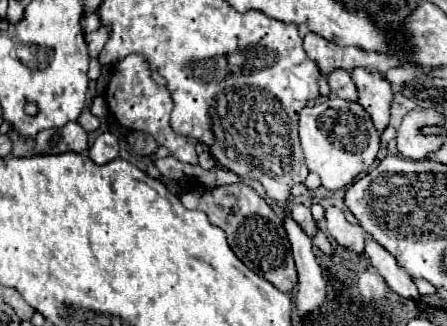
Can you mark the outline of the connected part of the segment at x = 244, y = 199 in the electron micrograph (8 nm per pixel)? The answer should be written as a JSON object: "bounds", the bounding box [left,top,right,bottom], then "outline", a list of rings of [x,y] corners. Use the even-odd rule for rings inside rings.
{"bounds":[181,181,297,293],"outline":[[[239,181],[235,185],[223,185],[215,189],[197,189],[185,193],[181,197],[181,203],[187,209],[203,211],[215,227],[221,227],[227,233],[229,247],[235,251],[235,255],[251,271],[273,283],[279,291],[289,293],[297,285],[297,271],[291,257],[291,245],[283,229],[283,221],[249,185]]]}

